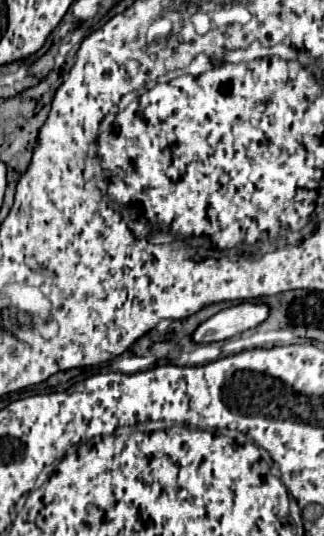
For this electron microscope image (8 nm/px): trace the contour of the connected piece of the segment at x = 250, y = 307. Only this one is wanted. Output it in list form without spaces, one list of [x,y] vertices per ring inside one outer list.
[[[241,302],[235,306],[229,306],[203,324],[197,326],[197,330],[191,334],[191,340],[197,344],[209,344],[209,342],[221,342],[235,334],[241,334],[249,328],[255,328],[269,316],[265,304],[251,304]]]

